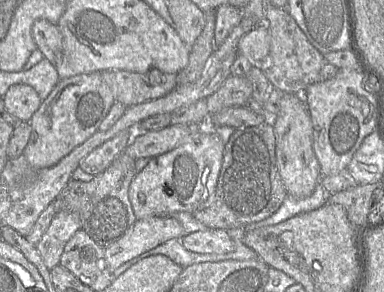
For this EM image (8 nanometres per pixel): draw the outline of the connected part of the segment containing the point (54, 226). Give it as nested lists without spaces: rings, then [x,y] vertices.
[[[69,211],[55,213],[50,225],[35,245],[48,270],[59,265],[66,243],[79,229],[81,229],[81,221],[77,213]]]

